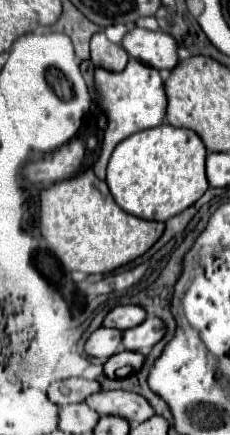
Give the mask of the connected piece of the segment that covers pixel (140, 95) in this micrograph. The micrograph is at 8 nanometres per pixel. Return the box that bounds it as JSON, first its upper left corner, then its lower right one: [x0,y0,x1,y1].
[93,58,167,180]

